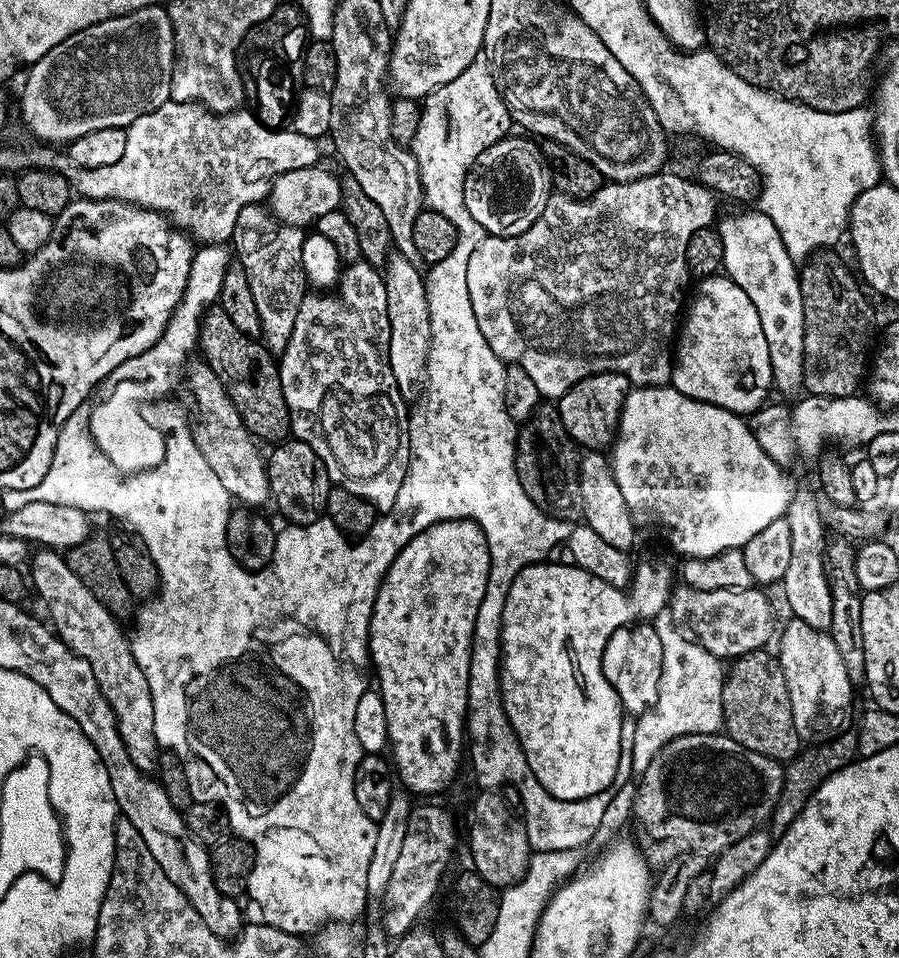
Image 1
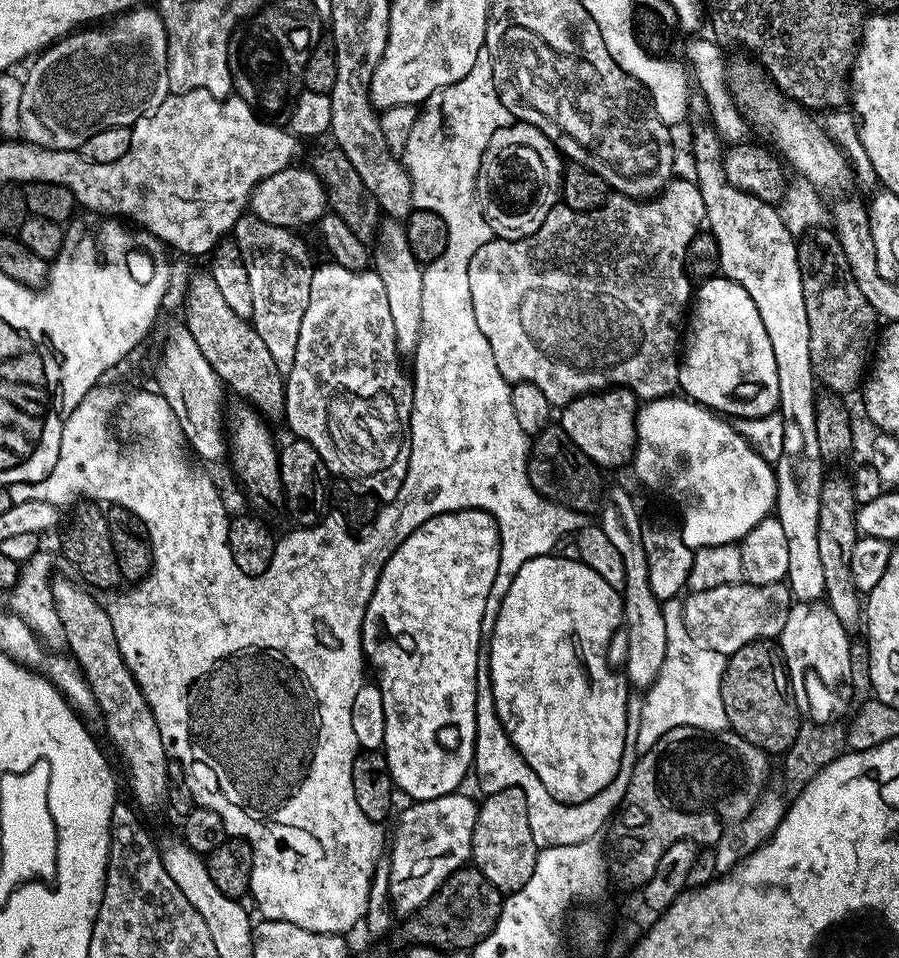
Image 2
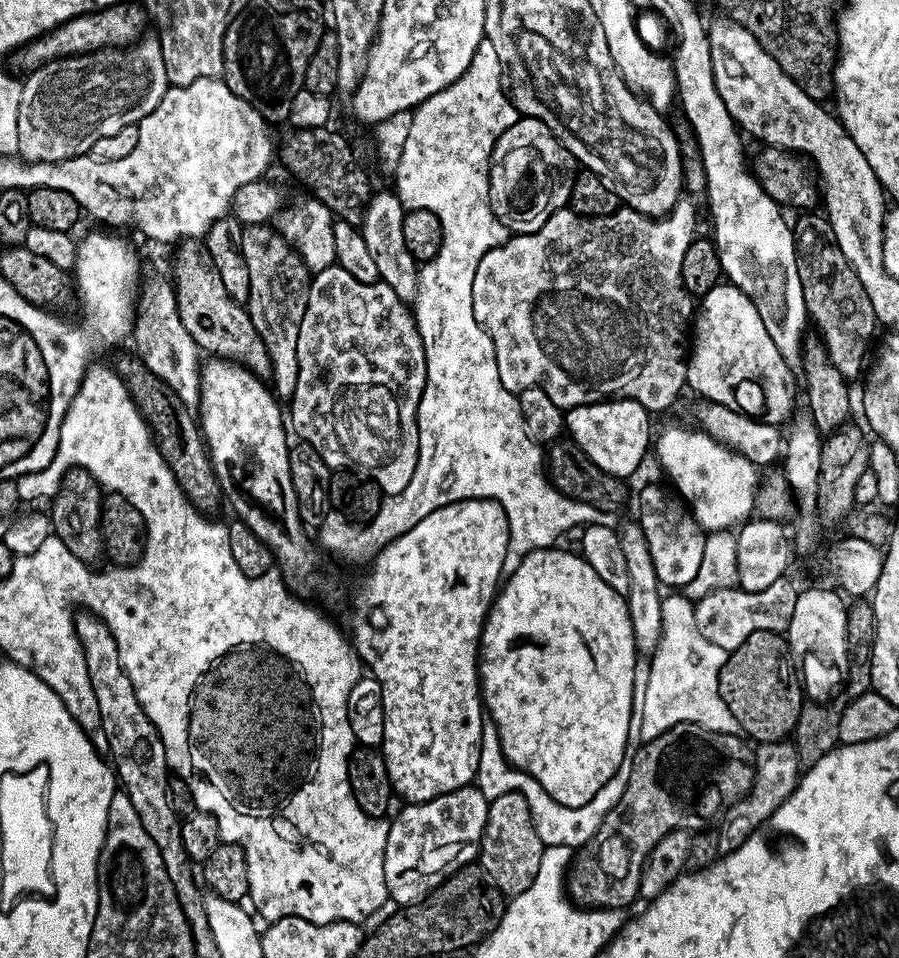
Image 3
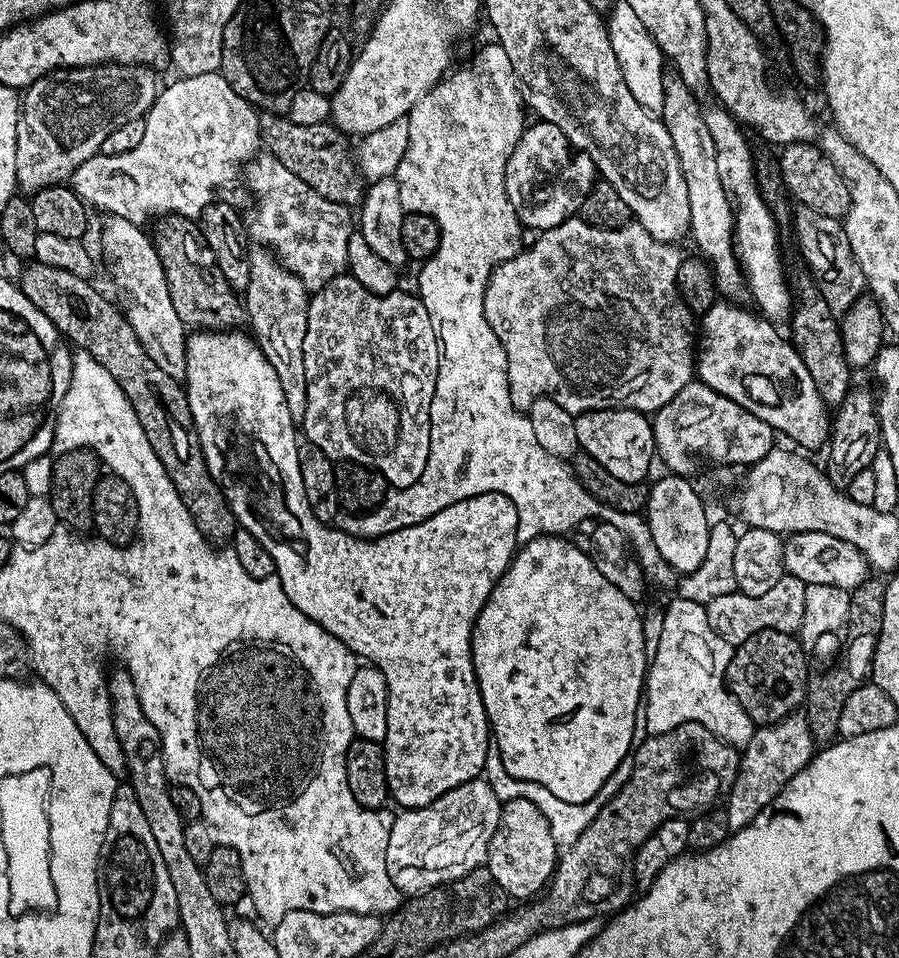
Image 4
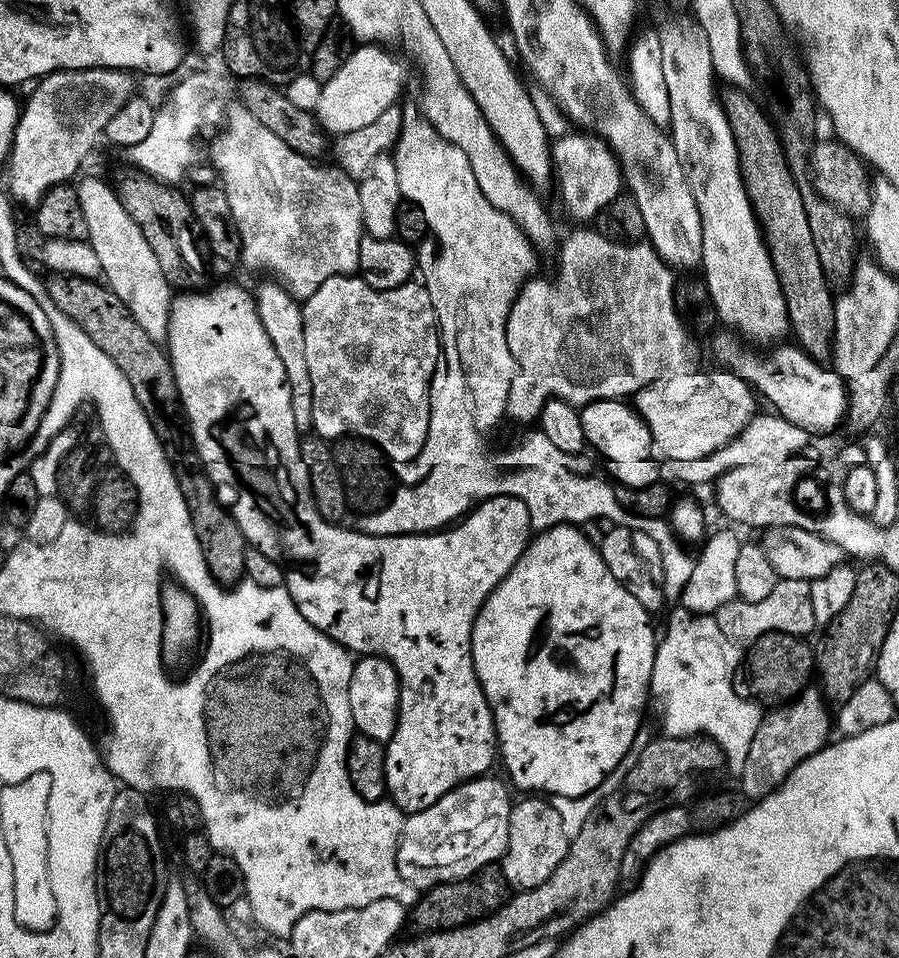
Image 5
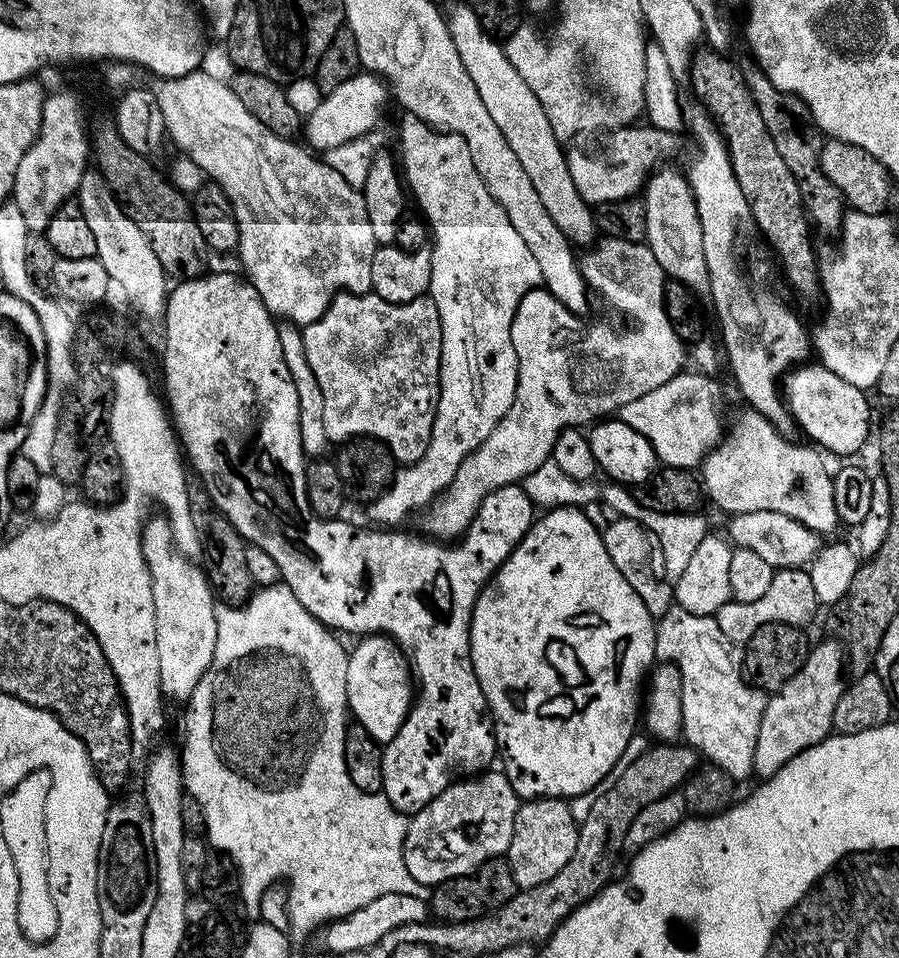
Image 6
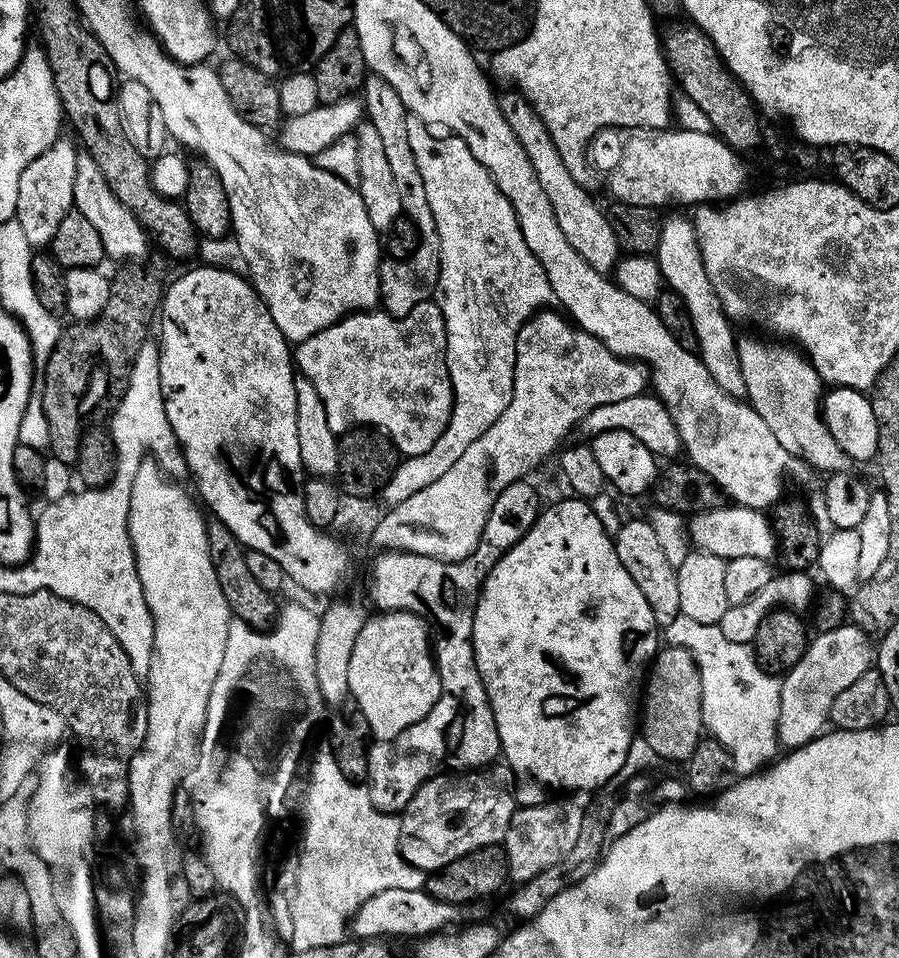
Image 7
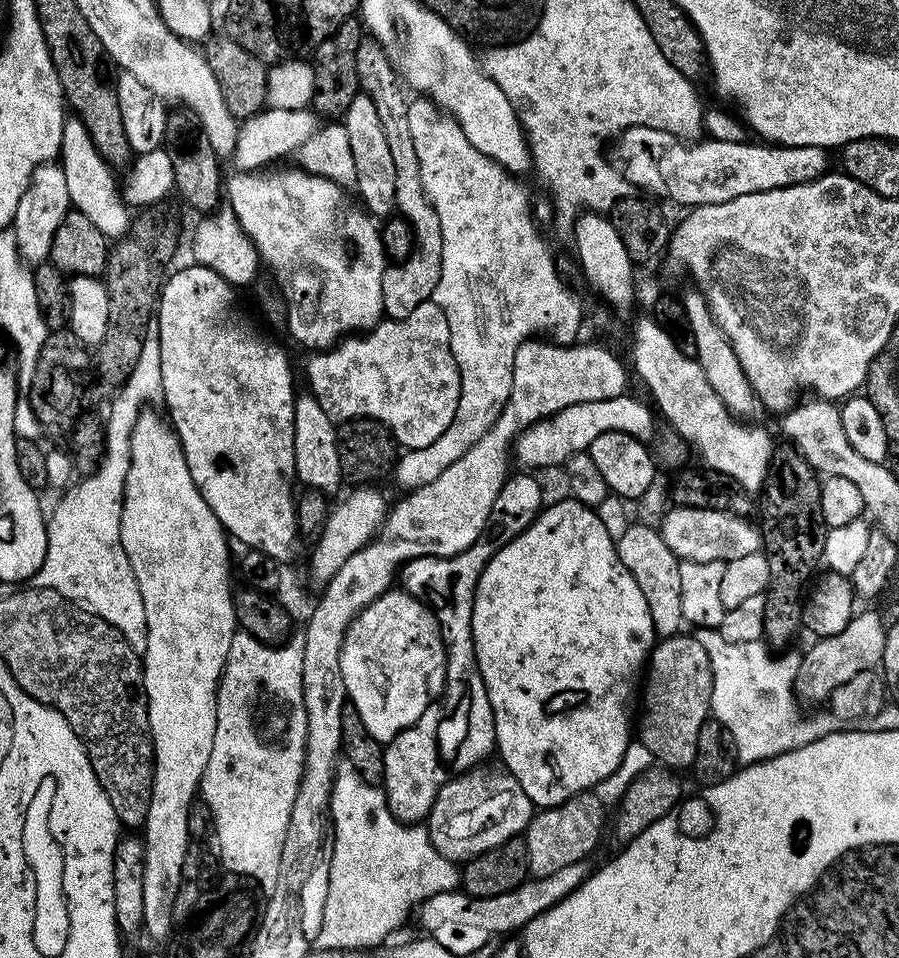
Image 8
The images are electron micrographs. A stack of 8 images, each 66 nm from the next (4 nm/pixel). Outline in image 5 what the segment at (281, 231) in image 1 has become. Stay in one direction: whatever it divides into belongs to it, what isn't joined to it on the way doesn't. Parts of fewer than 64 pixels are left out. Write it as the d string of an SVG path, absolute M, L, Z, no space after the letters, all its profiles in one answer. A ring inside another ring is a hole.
M268 282L260 289L255 289L256 313L262 320L262 330L270 338L270 346L286 369L286 378L290 386L290 402L294 406L294 422L301 434L312 432L314 414L314 390L310 386L310 369L306 367L306 334L304 333L304 314L301 305L284 289L279 282Z

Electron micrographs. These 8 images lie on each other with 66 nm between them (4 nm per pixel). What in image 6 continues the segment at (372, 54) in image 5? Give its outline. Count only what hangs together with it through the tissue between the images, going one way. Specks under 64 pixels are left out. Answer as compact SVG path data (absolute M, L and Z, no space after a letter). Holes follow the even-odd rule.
M375 74L352 76L346 82L342 82L342 86L327 93L321 99L318 110L314 110L314 114L306 117L306 123L302 128L303 135L308 135L307 143L313 149L320 148L316 150L342 146L342 142L350 142L350 138L358 138L379 125L376 123L380 120L380 111L383 110L387 100L390 100L390 92L381 77Z

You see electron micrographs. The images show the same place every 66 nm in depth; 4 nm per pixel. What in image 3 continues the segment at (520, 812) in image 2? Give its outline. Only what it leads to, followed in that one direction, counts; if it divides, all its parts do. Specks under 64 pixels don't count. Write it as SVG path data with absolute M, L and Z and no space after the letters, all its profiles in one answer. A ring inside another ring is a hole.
M507 792L491 800L484 833L478 845L478 863L486 870L486 874L492 879L499 892L504 893L505 897L511 898L526 890L538 873L538 866L541 865L545 847L538 838L538 830L532 821L532 807L526 802L526 798L522 798L520 792Z

